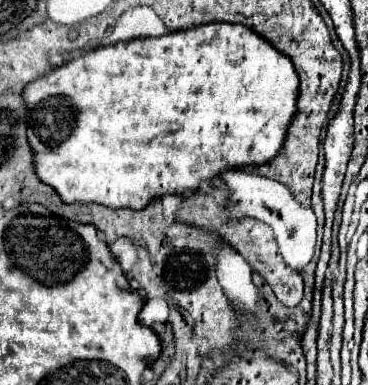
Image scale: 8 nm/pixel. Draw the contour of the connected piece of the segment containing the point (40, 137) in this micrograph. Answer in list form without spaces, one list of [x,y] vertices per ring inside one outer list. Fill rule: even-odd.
[[[207,23],[191,27],[185,31],[173,31],[161,37],[117,41],[107,47],[97,47],[79,57],[65,61],[61,67],[55,67],[47,75],[31,81],[23,89],[23,103],[27,107],[27,141],[35,159],[35,173],[47,185],[51,185],[63,203],[99,203],[111,209],[143,209],[151,199],[157,199],[165,193],[181,195],[185,191],[195,191],[203,179],[213,179],[219,171],[227,167],[245,167],[245,165],[263,165],[277,155],[285,141],[287,127],[295,115],[297,95],[299,95],[299,77],[293,69],[293,63],[287,55],[279,53],[271,43],[259,37],[255,31],[245,25],[231,23]]]

